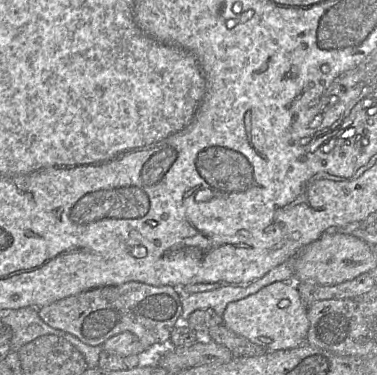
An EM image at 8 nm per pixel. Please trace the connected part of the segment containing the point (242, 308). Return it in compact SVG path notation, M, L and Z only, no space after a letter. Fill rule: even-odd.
M276 281L256 293L230 302L223 314L223 324L234 333L262 346L266 352L292 349L306 342L309 328L307 310L294 281Z

